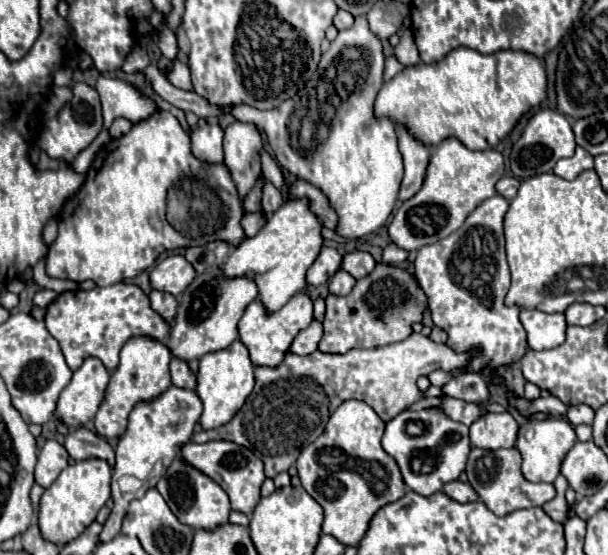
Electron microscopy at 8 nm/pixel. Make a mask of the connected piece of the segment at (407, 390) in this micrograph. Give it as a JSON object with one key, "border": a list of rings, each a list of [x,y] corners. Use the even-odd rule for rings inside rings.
{"border":[[[412,333],[408,339],[386,347],[352,349],[344,355],[314,351],[300,357],[286,353],[280,365],[254,369],[256,389],[248,395],[244,407],[228,425],[208,431],[202,429],[194,433],[192,441],[206,443],[226,439],[248,449],[256,449],[256,455],[264,461],[266,477],[276,477],[278,473],[288,471],[290,465],[296,463],[300,449],[310,445],[324,431],[324,425],[340,403],[348,399],[366,401],[378,413],[378,417],[388,423],[392,417],[396,417],[396,413],[402,413],[406,407],[420,401],[420,391],[416,387],[416,379],[420,375],[430,375],[436,369],[450,373],[464,371],[476,353],[480,353],[480,347],[458,353],[446,343],[434,343],[422,333]]]}

